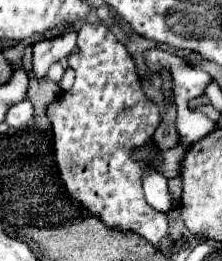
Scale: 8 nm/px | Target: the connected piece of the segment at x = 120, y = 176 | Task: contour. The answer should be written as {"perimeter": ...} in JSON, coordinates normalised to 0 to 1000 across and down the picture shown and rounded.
{"perimeter":[[[464,88],[374,96],[338,195],[311,218],[338,318],[212,410],[239,479],[248,625],[302,747],[482,870],[617,893],[680,939],[716,939],[752,900],[761,847],[743,816],[698,808],[653,770],[635,709],[644,655],[689,648],[689,617],[599,609],[599,579],[689,540],[689,510],[725,471],[716,418],[653,364],[563,172]]]}

